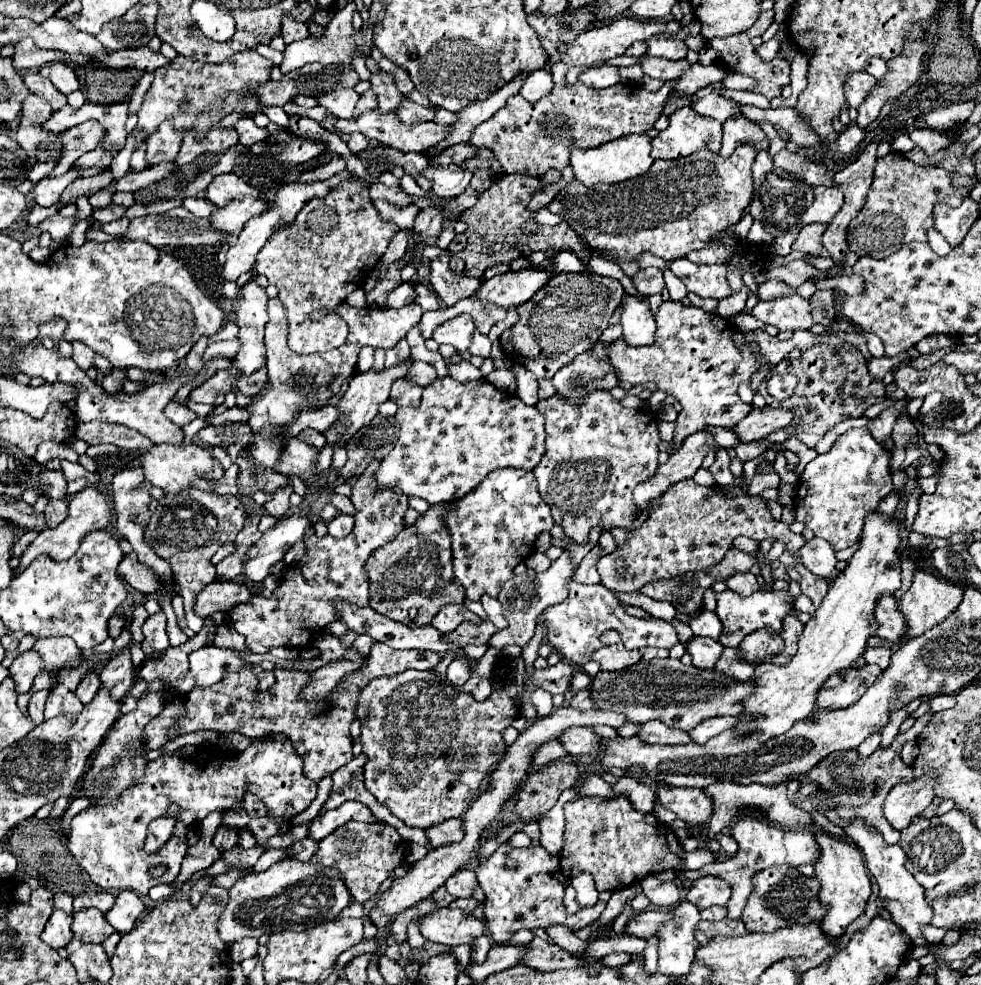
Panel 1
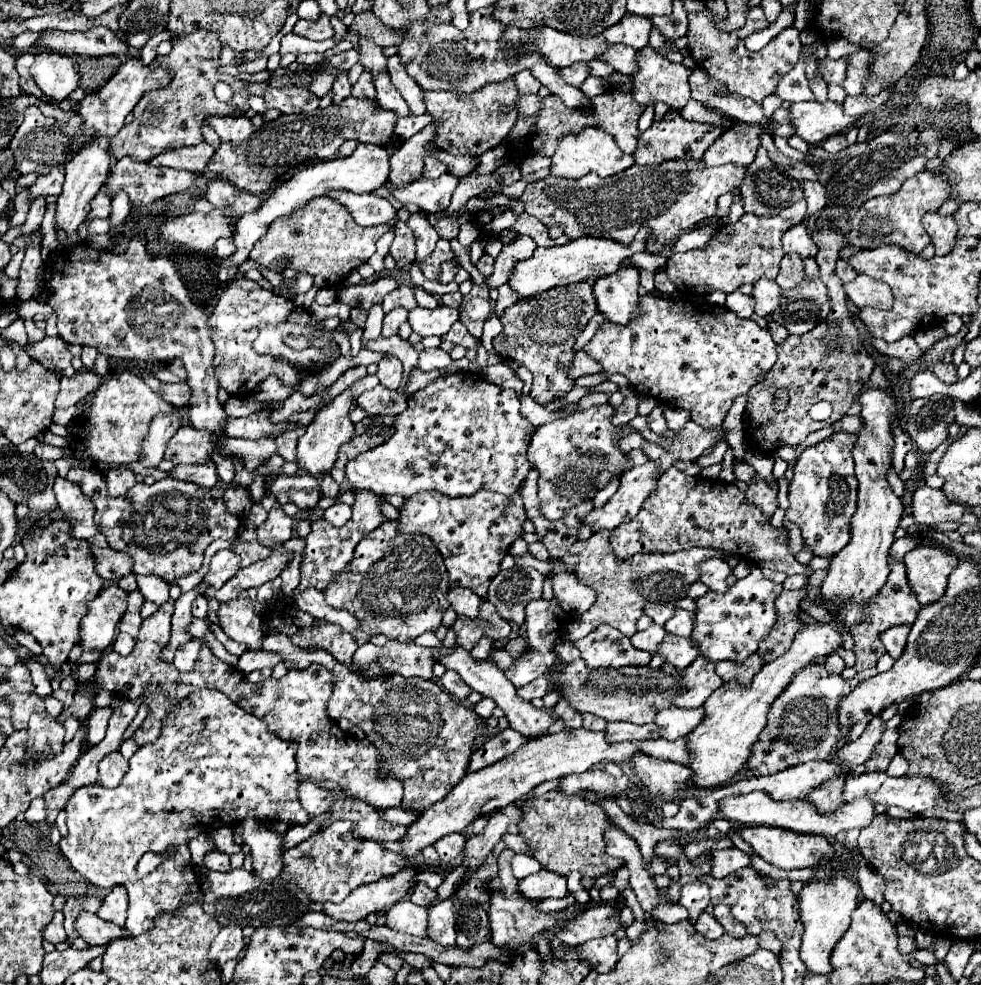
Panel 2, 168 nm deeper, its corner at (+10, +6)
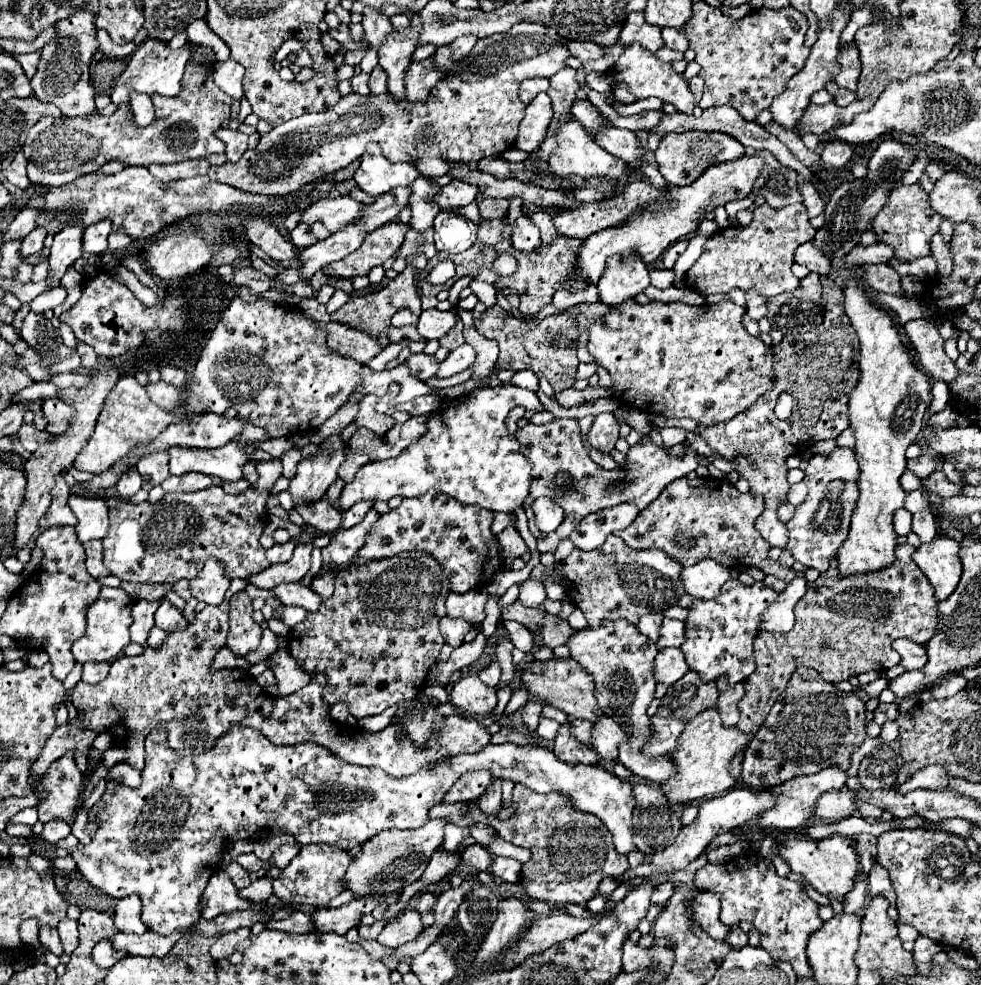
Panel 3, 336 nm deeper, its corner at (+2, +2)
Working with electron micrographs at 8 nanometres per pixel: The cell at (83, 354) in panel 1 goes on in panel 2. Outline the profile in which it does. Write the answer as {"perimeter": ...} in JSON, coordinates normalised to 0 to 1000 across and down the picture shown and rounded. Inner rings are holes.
{"perimeter":[[[46,342],[38,348],[30,348],[28,358],[32,360],[32,364],[40,366],[46,375],[54,373],[54,375],[62,377],[62,381],[66,381],[66,383],[76,381],[76,375],[72,373],[70,350],[62,342]]]}

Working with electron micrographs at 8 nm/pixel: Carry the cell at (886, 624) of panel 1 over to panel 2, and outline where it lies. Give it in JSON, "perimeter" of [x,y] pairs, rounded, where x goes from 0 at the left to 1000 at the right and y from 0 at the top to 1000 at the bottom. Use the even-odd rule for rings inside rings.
{"perimeter":[[[914,635],[914,637],[908,637],[908,639],[904,639],[902,643],[898,643],[898,651],[900,651],[904,663],[906,663],[910,669],[916,669],[916,665],[920,665],[920,659],[923,659],[927,641],[929,641],[929,637],[925,637],[925,635]]]}

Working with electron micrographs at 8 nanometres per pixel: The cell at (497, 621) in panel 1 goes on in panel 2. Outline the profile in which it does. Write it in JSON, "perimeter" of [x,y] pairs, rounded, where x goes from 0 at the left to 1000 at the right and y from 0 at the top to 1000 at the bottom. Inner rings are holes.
{"perimeter":[[[458,598],[456,610],[460,612],[460,616],[464,618],[466,624],[474,624],[474,626],[482,628],[482,626],[486,626],[490,606],[486,606],[482,600],[476,600],[476,598]]]}

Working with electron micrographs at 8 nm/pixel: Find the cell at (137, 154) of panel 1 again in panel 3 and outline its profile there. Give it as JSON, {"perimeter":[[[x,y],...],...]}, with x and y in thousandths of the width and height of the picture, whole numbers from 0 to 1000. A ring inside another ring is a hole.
{"perimeter":[[[103,222],[99,228],[91,228],[85,239],[85,251],[89,257],[107,257],[109,255],[109,239],[113,237],[113,226],[111,222]]]}

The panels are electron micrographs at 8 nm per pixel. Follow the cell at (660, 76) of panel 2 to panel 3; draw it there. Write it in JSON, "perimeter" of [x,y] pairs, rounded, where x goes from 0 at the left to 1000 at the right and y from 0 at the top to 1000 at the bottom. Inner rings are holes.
{"perimeter":[[[645,44],[645,46],[639,46],[637,48],[637,54],[629,60],[629,64],[619,72],[619,78],[621,78],[621,84],[627,86],[631,82],[637,82],[641,86],[641,92],[649,98],[649,101],[660,101],[660,98],[670,98],[674,101],[676,105],[684,105],[690,109],[692,115],[706,115],[706,109],[708,109],[708,98],[706,98],[706,92],[700,84],[700,80],[696,78],[696,74],[690,74],[682,64],[674,62],[668,58],[668,54],[664,52],[657,52],[653,50],[653,46]]]}

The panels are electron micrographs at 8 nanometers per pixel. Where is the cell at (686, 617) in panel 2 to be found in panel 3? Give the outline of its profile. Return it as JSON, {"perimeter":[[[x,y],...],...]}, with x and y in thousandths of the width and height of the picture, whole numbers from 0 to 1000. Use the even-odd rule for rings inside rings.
{"perimeter":[[[676,628],[672,659],[676,657],[694,657],[698,653],[698,630],[692,628]]]}

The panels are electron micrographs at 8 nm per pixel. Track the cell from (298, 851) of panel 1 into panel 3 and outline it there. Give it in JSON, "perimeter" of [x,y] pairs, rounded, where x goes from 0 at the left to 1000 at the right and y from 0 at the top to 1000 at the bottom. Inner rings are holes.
{"perimeter":[[[272,888],[244,905],[244,909],[250,909],[250,913],[258,913],[258,915],[272,915],[276,907],[278,907],[278,892]]]}

